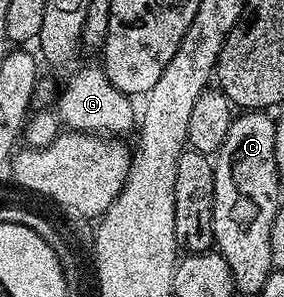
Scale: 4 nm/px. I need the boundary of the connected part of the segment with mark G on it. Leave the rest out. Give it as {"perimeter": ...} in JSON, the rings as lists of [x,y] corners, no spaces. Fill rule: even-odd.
{"perimeter":[[[104,66],[81,67],[73,71],[66,81],[65,87],[60,88],[55,102],[55,110],[64,126],[71,131],[88,131],[90,133],[104,133],[109,137],[124,136],[124,131],[134,130],[135,111],[134,100],[124,95],[115,85],[109,83],[105,76]]]}

